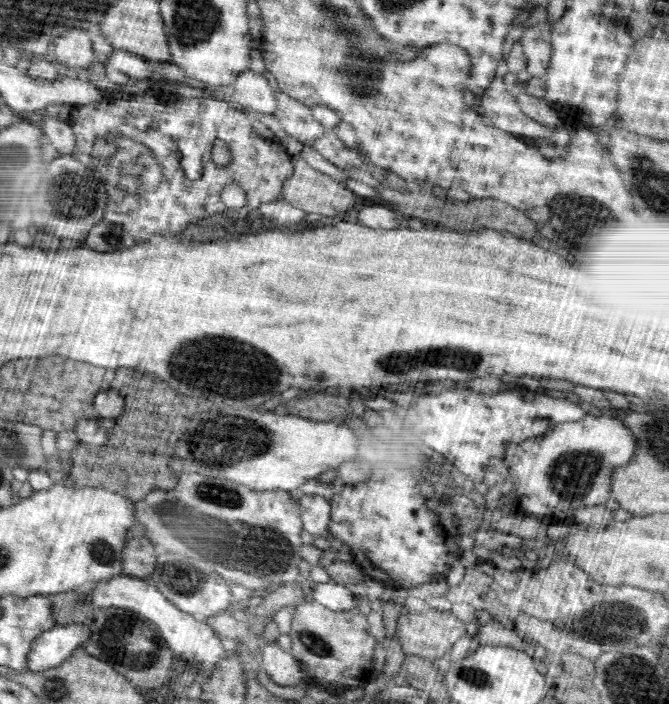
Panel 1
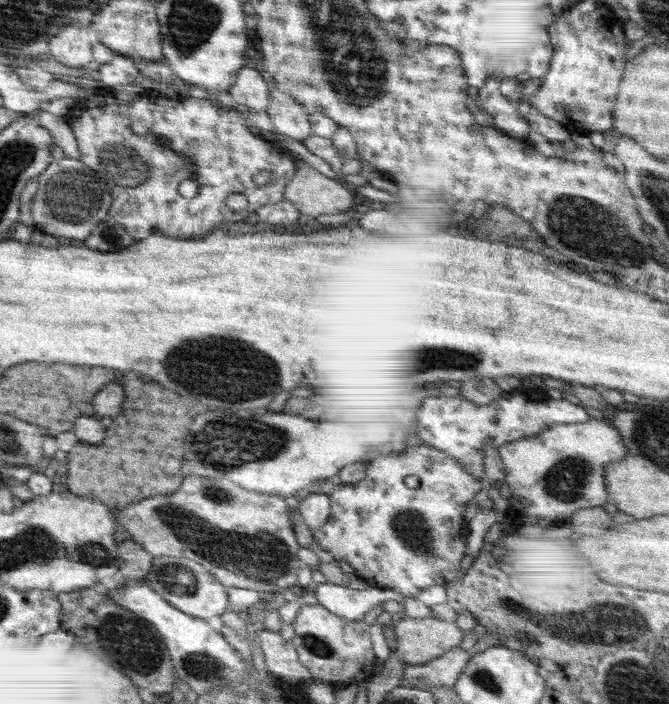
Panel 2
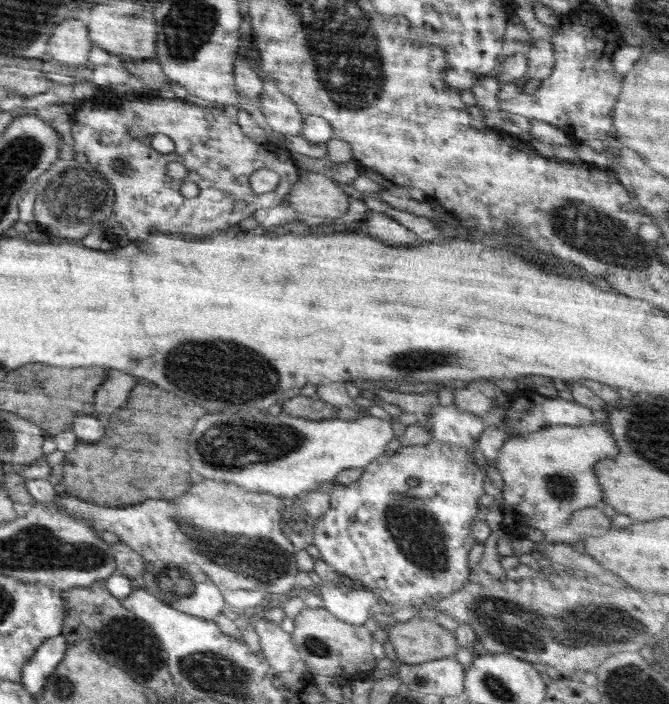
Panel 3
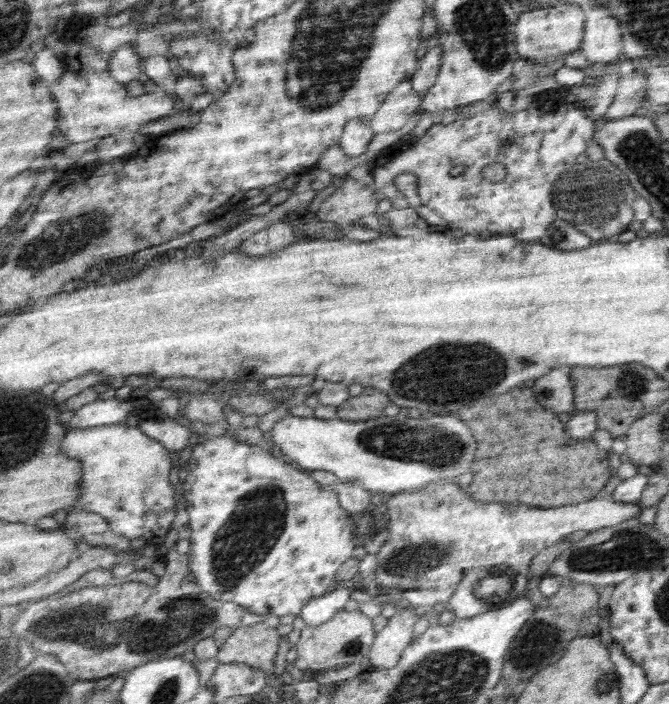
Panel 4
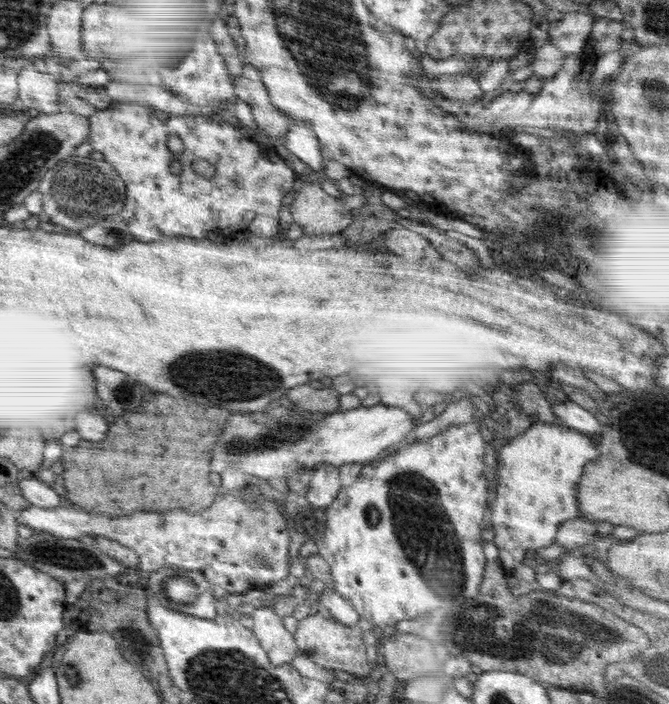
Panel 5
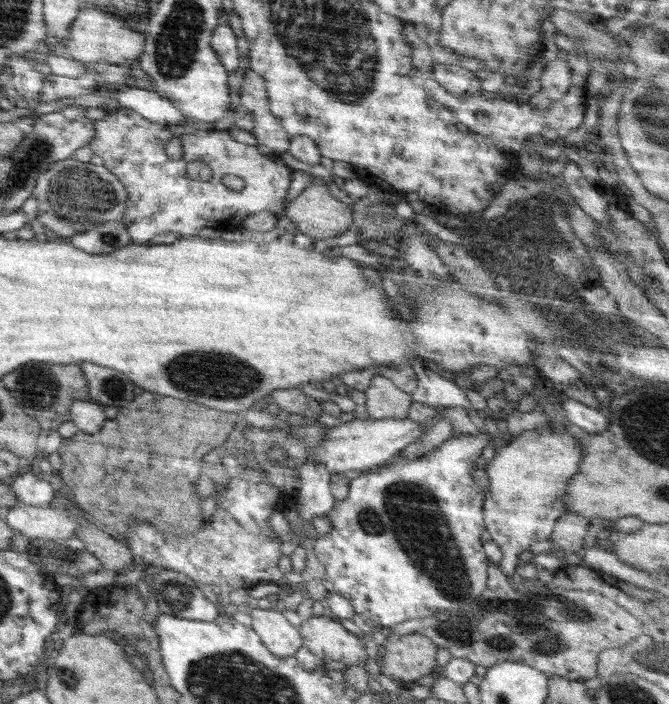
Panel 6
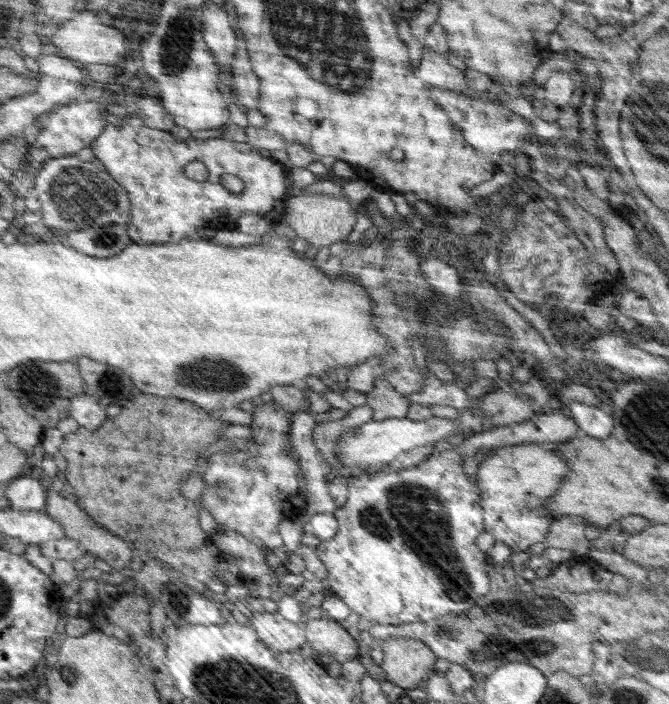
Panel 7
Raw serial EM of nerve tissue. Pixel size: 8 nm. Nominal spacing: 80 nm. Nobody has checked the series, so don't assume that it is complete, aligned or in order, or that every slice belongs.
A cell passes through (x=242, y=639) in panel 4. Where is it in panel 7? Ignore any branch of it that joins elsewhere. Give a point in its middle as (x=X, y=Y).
(x=407, y=662)

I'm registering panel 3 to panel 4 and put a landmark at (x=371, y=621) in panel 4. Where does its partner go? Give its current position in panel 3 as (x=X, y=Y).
(x=297, y=621)

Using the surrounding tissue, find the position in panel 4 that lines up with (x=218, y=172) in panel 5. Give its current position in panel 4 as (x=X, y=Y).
(x=449, y=173)

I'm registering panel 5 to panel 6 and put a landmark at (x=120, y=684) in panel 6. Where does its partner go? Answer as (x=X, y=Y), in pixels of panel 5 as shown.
(x=126, y=681)

